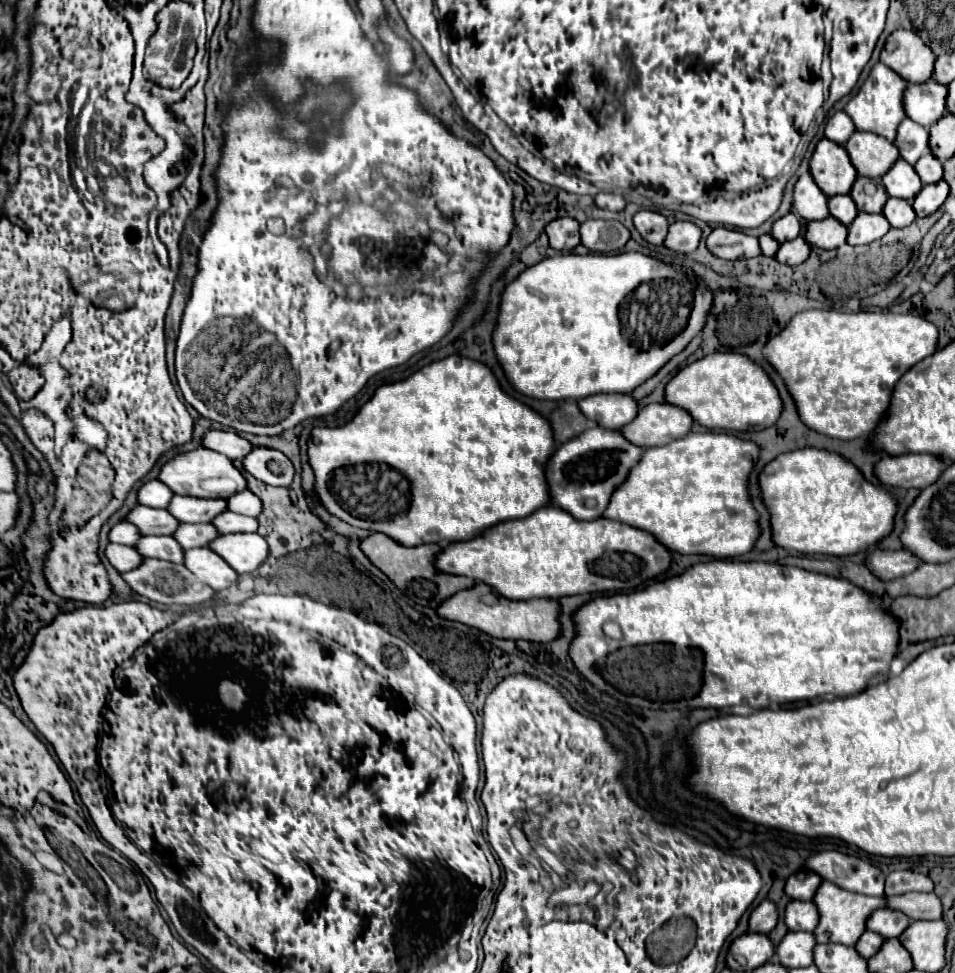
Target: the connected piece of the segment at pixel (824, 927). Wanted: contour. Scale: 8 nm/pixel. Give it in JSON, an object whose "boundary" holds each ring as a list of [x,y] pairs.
{"boundary":[[[824,881],[820,885],[820,889],[814,895],[814,903],[820,911],[820,925],[816,927],[814,935],[818,943],[842,943],[842,945],[856,945],[856,939],[862,937],[862,933],[866,931],[866,921],[870,917],[870,913],[874,913],[876,909],[884,909],[886,907],[886,897],[864,897],[864,895],[856,895],[852,891],[846,891],[842,887],[838,887],[832,881]]]}

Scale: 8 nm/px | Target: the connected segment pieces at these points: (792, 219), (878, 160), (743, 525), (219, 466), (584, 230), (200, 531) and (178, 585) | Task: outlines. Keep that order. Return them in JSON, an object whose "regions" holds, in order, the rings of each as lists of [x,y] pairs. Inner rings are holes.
{"regions":[[[[786,213],[772,225],[772,237],[780,243],[794,239],[798,233],[800,233],[800,221],[794,213]]],[[[854,131],[844,149],[848,151],[856,171],[870,179],[882,177],[898,159],[894,143],[888,143],[888,139],[868,131]]],[[[704,431],[688,433],[664,447],[650,447],[644,451],[640,463],[630,471],[628,479],[614,491],[604,517],[646,529],[670,551],[682,555],[712,555],[736,557],[748,553],[760,537],[758,511],[748,493],[748,475],[760,459],[760,445],[744,441],[732,433]]],[[[198,447],[190,453],[176,455],[162,467],[158,479],[166,483],[176,495],[192,495],[192,497],[227,500],[235,493],[246,489],[244,475],[230,463],[230,459],[206,447]]],[[[588,219],[580,225],[582,243],[594,253],[612,253],[630,239],[630,231],[620,221]]],[[[198,523],[198,525],[180,525],[174,533],[174,539],[182,545],[182,549],[192,547],[208,547],[216,537],[218,529],[212,523]]],[[[144,559],[144,563],[138,569],[132,569],[124,573],[122,577],[138,595],[144,595],[150,601],[164,603],[164,605],[172,605],[172,603],[174,605],[200,605],[200,603],[210,601],[216,595],[212,587],[200,583],[198,577],[192,575],[184,565],[176,565],[176,563],[160,561],[160,559]]]]}

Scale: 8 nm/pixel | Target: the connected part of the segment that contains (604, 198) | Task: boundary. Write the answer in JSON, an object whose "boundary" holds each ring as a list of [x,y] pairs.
{"boundary":[[[598,193],[594,197],[594,201],[596,201],[596,205],[600,209],[610,209],[610,211],[622,211],[624,205],[626,205],[624,197],[622,195],[614,195],[614,193]]]}

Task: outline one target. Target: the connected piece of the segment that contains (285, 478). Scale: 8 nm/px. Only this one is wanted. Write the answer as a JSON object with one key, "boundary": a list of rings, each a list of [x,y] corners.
{"boundary":[[[256,447],[244,459],[244,469],[256,479],[274,487],[288,487],[294,479],[294,465],[290,459],[284,453],[268,447]]]}

